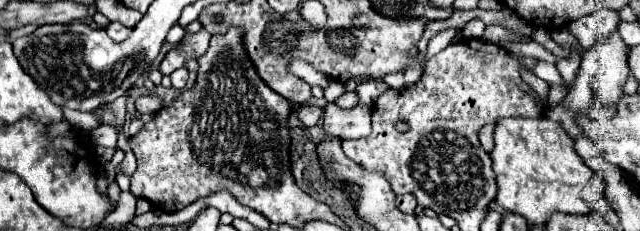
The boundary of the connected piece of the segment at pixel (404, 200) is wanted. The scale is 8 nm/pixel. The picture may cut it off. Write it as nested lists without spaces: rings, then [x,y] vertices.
[[[401,194],[401,196],[397,196],[397,206],[399,206],[403,212],[413,214],[413,212],[415,212],[415,206],[417,206],[417,200],[415,200],[415,196]]]

